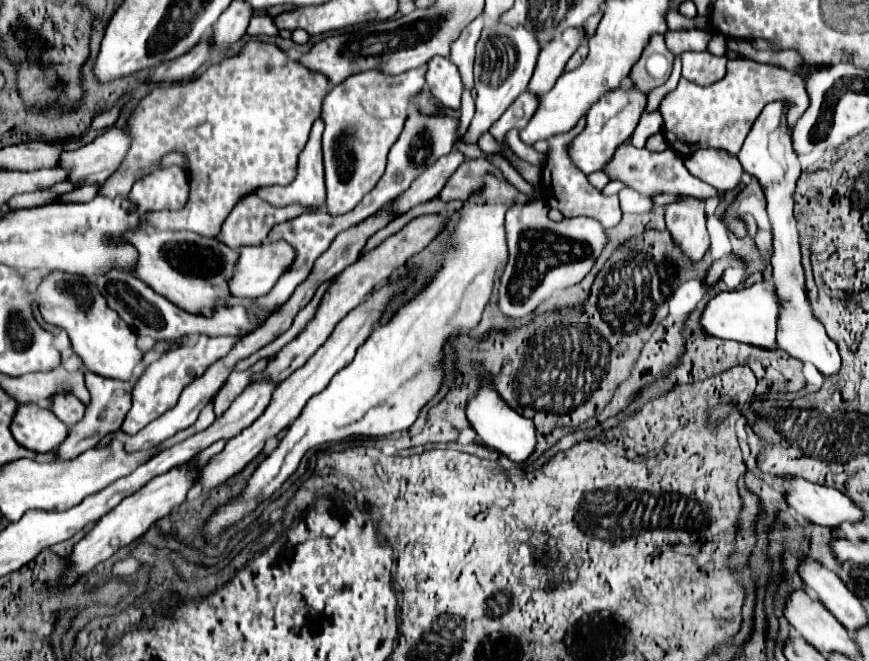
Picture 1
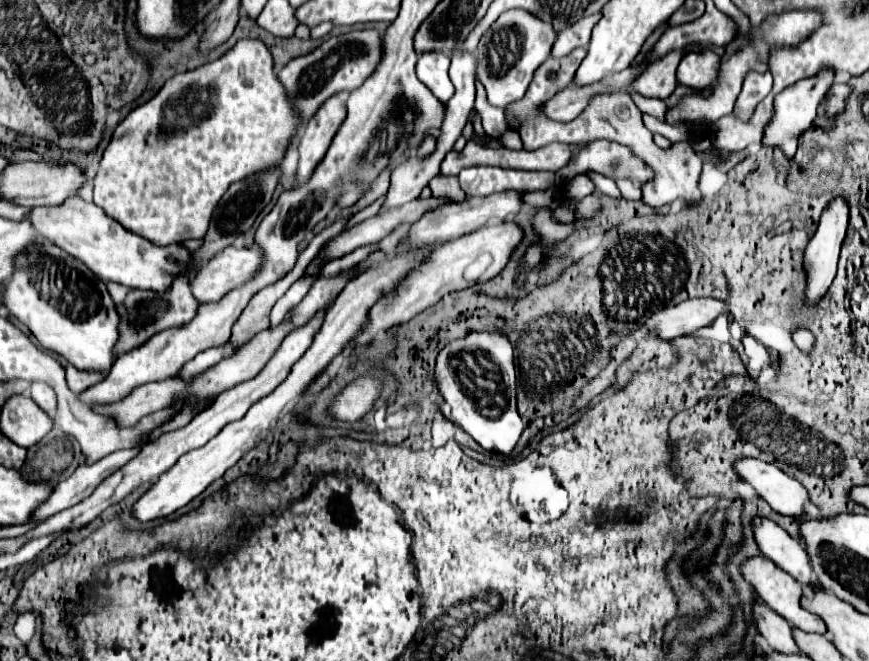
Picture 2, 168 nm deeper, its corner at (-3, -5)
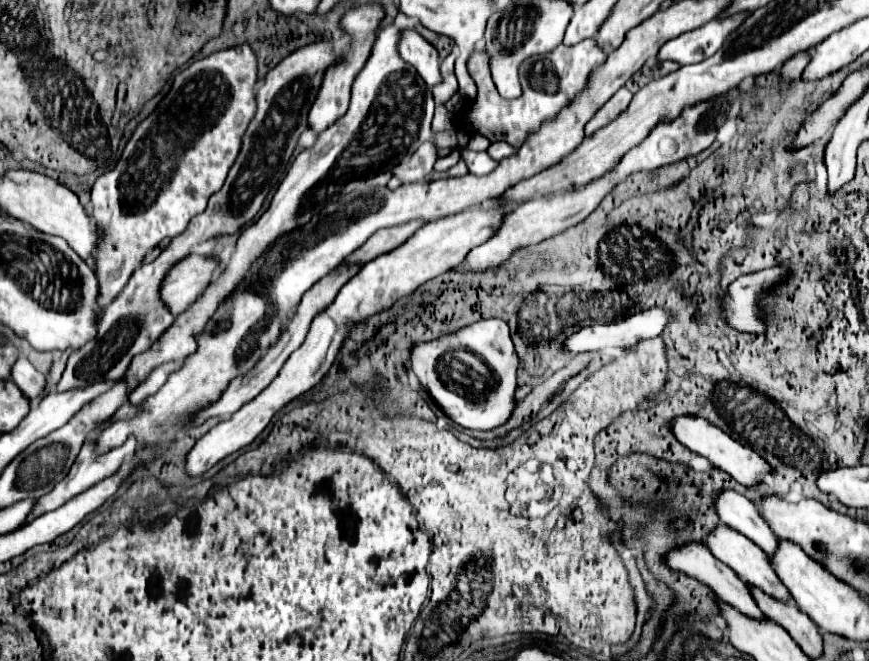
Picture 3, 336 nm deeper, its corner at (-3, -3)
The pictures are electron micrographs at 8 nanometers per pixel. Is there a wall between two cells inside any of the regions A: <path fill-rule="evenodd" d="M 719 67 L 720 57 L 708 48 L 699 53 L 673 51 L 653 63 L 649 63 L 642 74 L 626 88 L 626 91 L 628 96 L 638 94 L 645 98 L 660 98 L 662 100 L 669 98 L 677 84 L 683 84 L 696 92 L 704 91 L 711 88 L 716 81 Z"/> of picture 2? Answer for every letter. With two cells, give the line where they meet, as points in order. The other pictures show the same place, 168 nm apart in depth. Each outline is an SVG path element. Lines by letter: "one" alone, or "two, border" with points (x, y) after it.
A: two, border (684, 52), (675, 70), (675, 80), (677, 83)

